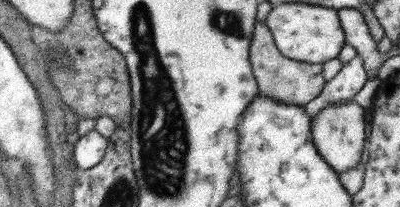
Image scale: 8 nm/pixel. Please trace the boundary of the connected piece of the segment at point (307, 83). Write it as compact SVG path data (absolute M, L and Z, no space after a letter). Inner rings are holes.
M264 22L253 25L250 43L250 62L253 75L261 94L275 99L275 102L302 106L312 101L325 84L320 64L297 62L284 57L273 43L270 30Z

